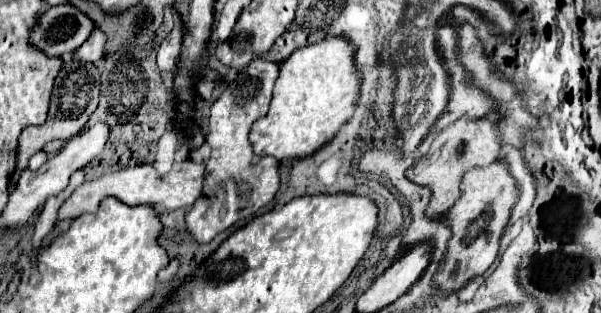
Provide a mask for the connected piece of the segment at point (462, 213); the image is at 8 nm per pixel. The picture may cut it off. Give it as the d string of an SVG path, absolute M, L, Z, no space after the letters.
M495 160L489 166L469 170L463 178L461 190L461 198L447 212L453 238L447 244L445 260L441 262L441 268L433 278L433 284L441 286L445 292L459 290L467 280L483 274L495 262L499 252L499 240L505 232L505 226L509 224L511 210L519 198L517 180L511 176L509 166L503 160Z

